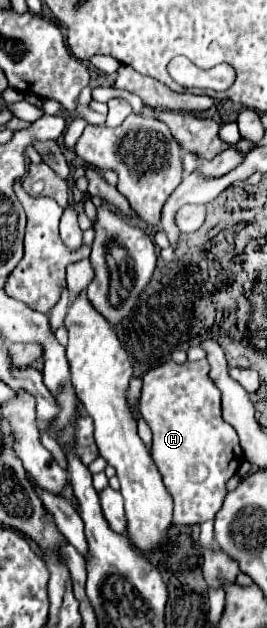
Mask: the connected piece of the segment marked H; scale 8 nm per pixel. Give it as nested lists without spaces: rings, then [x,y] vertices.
[[[171,360],[149,370],[143,376],[143,396],[139,402],[139,410],[143,420],[149,424],[153,432],[151,456],[163,476],[165,488],[169,490],[175,502],[173,524],[193,526],[205,520],[213,520],[227,494],[227,488],[225,488],[227,480],[241,466],[243,450],[239,446],[237,432],[221,416],[221,392],[209,378],[209,364],[205,360],[199,360],[199,362],[187,360],[185,364],[175,364]]]

